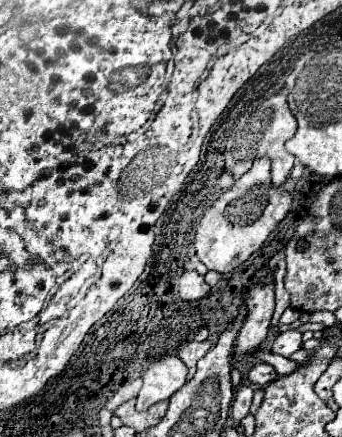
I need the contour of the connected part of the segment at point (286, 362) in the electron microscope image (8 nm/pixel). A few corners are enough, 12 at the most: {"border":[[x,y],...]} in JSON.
{"border":[[258,353],[279,376],[290,374],[297,362],[277,354]]}

